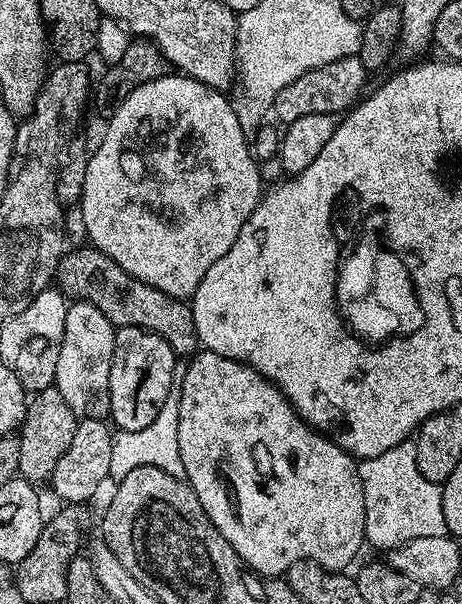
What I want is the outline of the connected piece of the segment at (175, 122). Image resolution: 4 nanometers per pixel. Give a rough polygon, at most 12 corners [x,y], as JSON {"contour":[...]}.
{"contour":[[183,74],[107,117],[91,247],[187,301],[262,195],[242,117]]}

